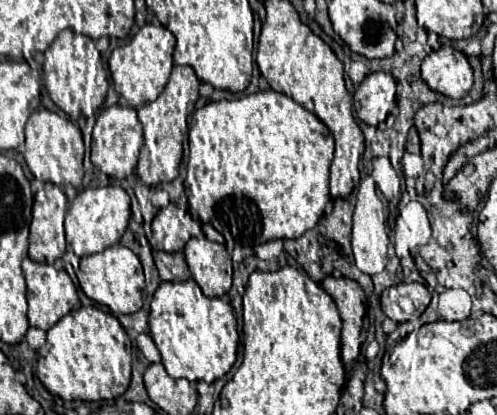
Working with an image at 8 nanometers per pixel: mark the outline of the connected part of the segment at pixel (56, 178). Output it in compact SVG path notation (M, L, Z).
M45 107L33 111L25 125L25 163L37 181L45 183L71 183L81 189L83 177L83 135L77 125L73 125L67 117L61 117Z

